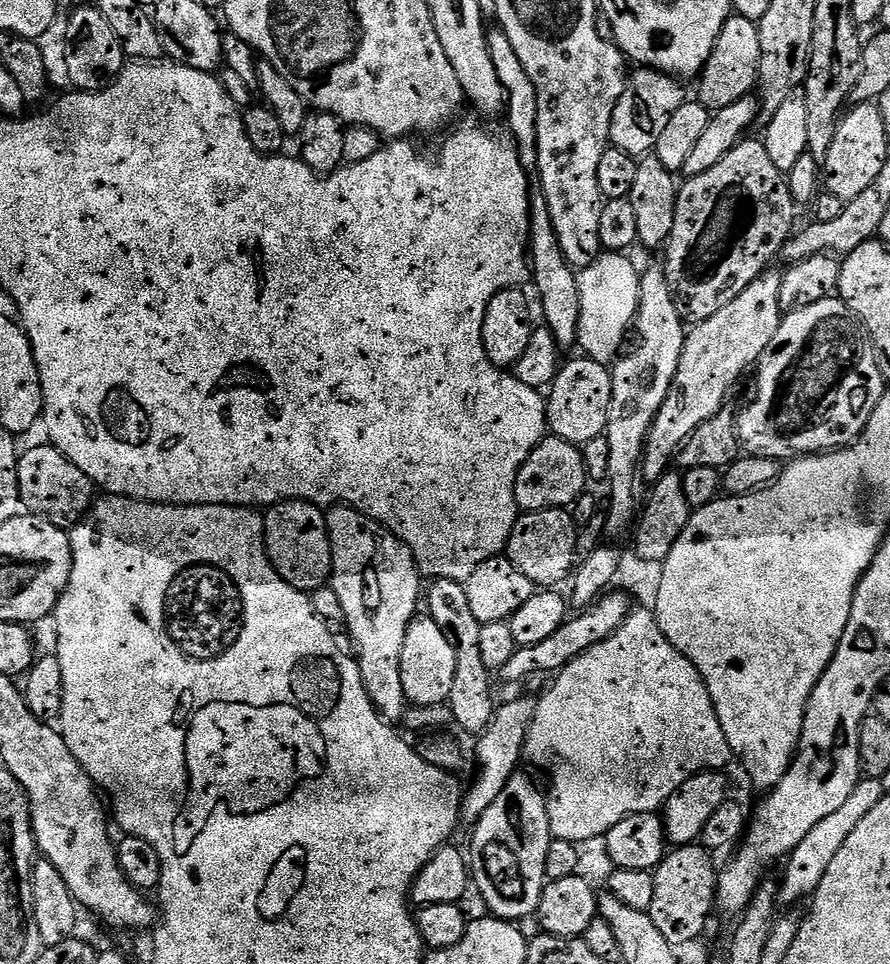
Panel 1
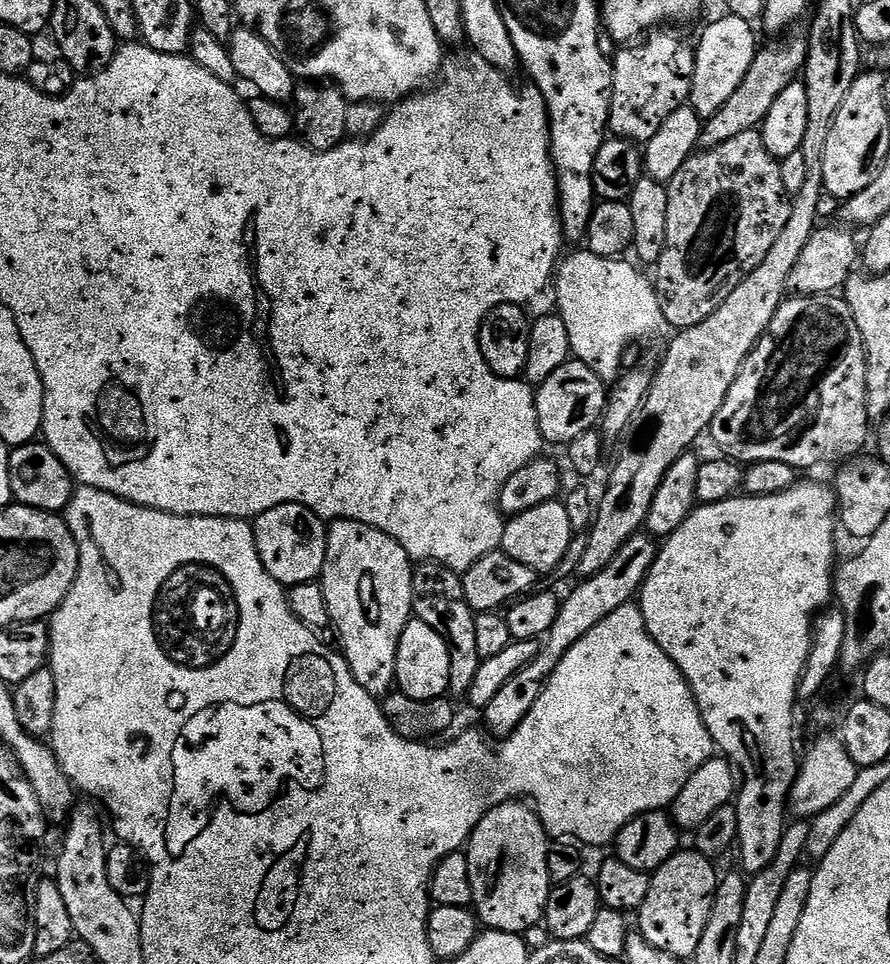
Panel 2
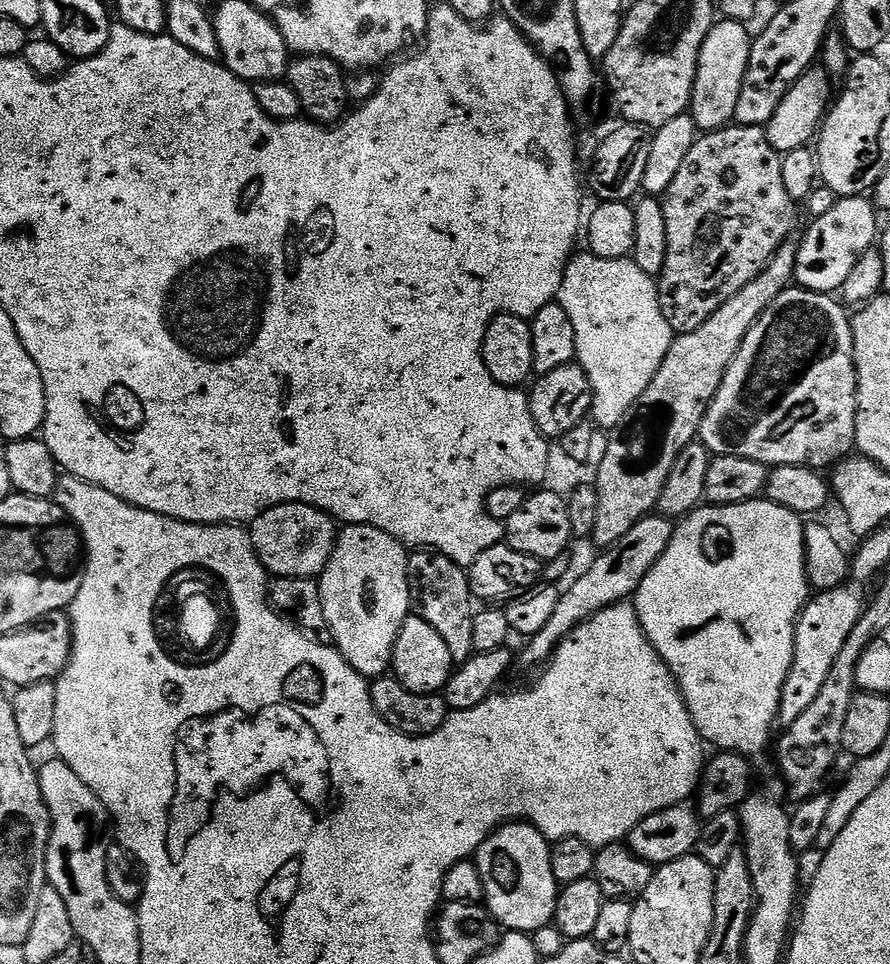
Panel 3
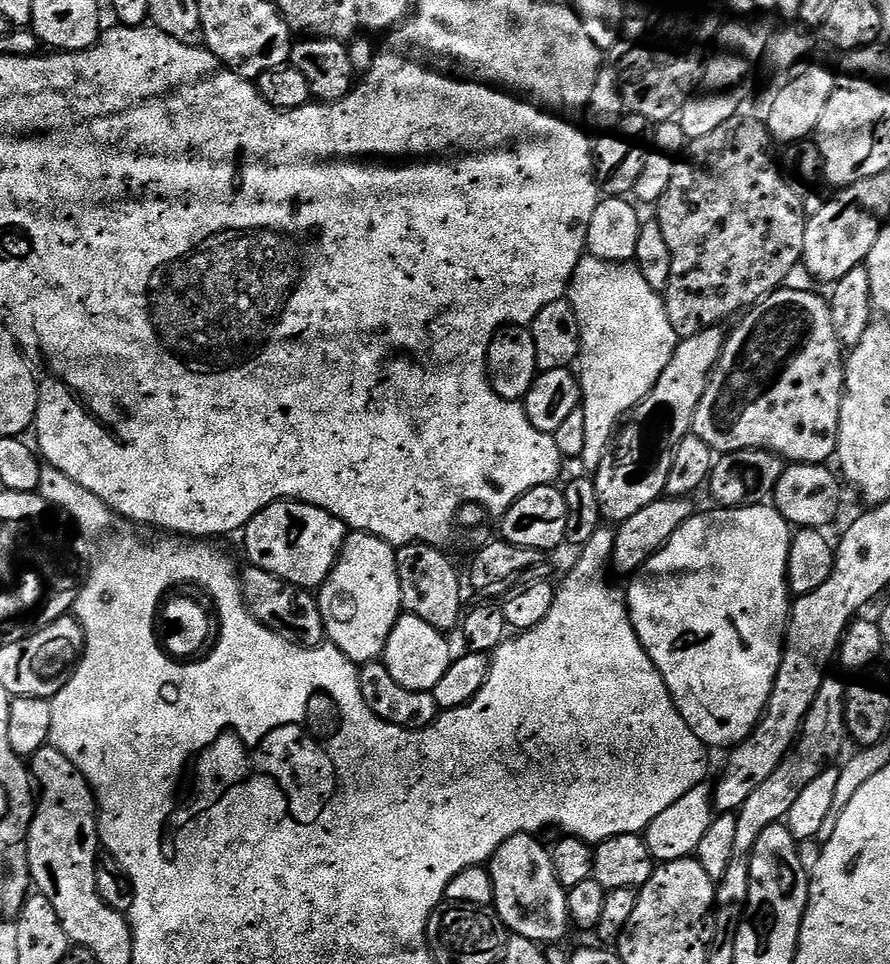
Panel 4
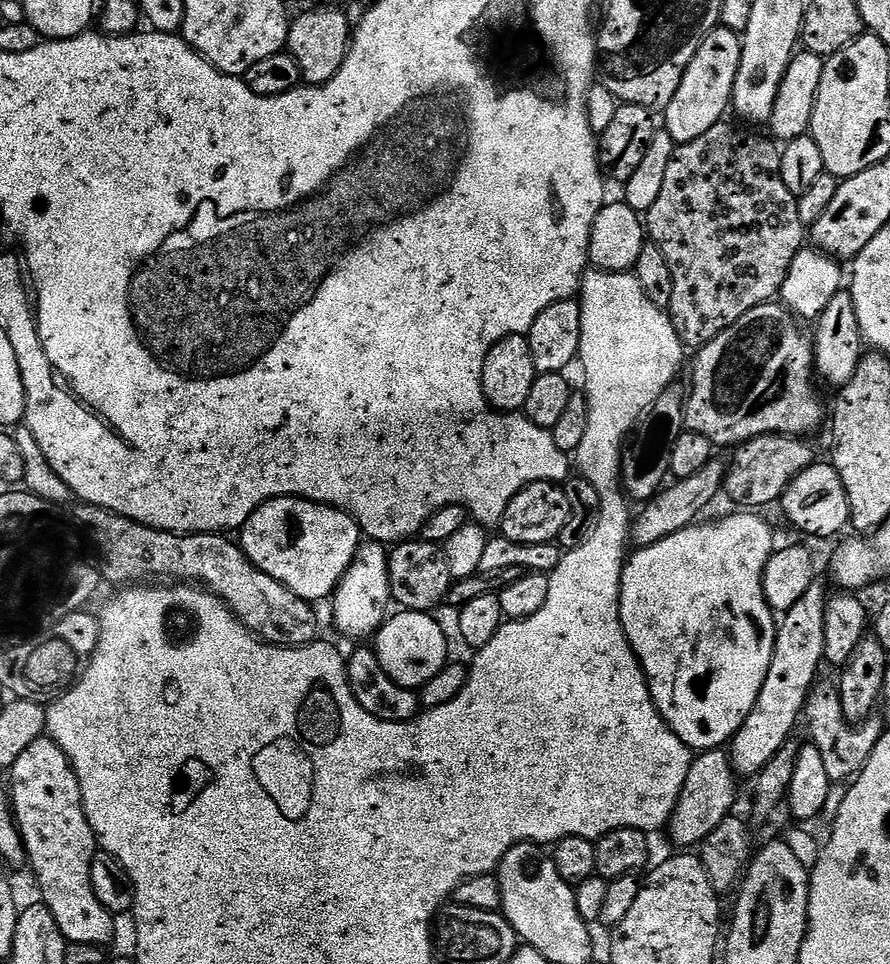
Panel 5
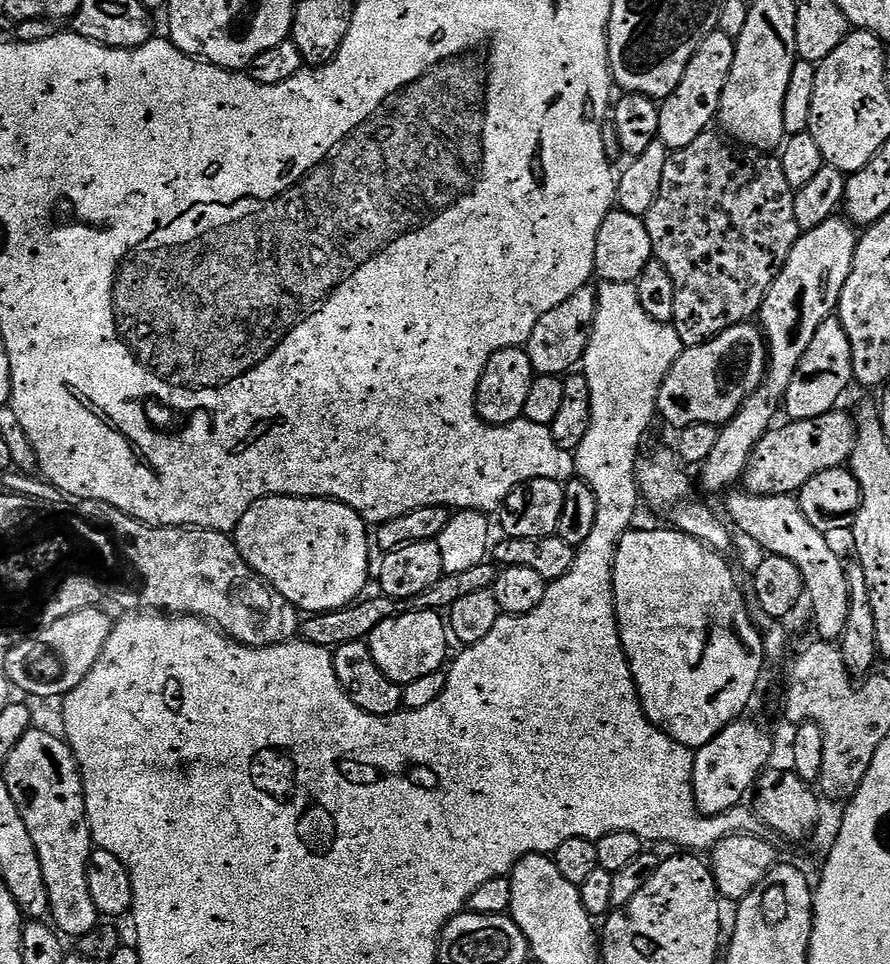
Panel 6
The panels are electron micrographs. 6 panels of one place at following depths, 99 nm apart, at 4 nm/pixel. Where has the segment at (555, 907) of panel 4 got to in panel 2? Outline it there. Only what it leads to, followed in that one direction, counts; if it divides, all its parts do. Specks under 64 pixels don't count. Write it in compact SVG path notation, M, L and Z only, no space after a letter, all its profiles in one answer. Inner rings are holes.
M509 800L506 804L499 804L494 810L485 814L479 826L472 831L472 836L466 845L472 904L479 923L485 929L523 934L528 927L543 921L548 894L553 887L553 882L548 877L549 843L550 837L544 831L544 823L536 815L535 807L520 800Z

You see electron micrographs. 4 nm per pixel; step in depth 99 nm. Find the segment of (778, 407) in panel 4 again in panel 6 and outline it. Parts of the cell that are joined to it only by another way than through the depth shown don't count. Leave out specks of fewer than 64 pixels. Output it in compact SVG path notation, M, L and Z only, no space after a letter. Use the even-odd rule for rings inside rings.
M755 323L735 324L713 340L685 348L670 366L656 395L656 411L673 430L691 424L723 426L740 408L740 403L759 386L766 371L766 341ZM736 356L744 356L736 376Z

